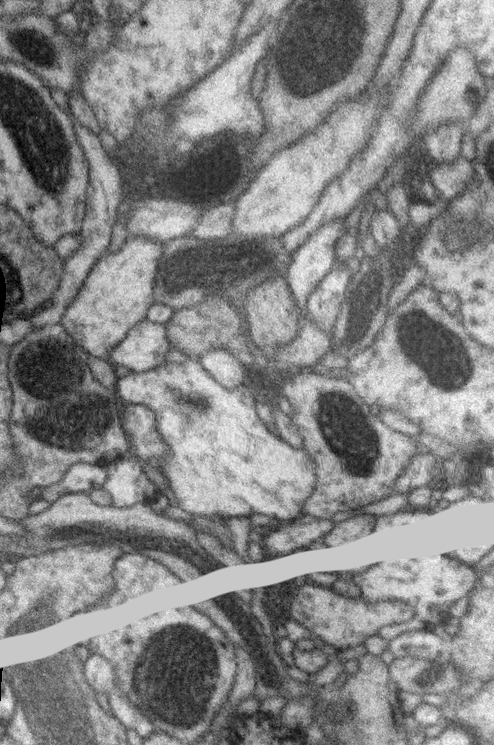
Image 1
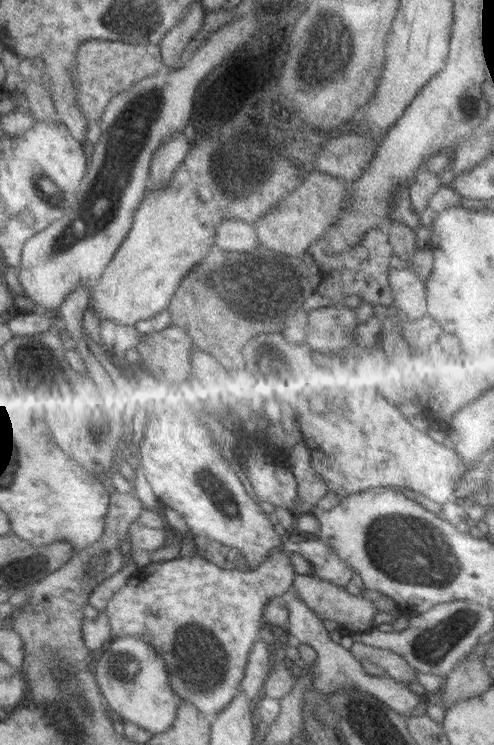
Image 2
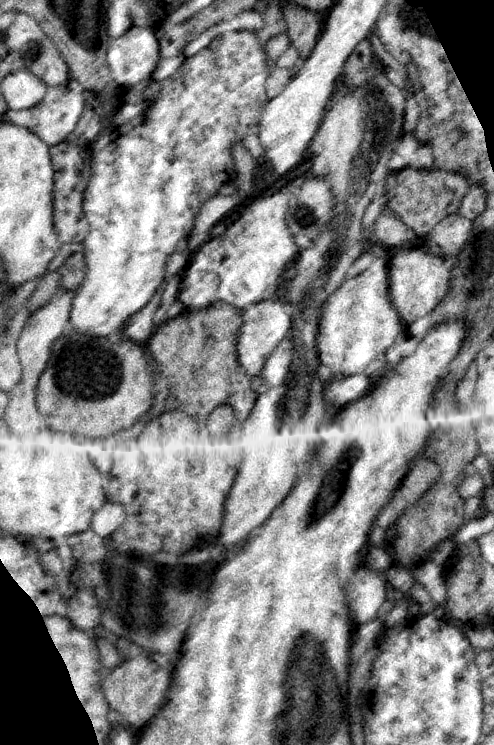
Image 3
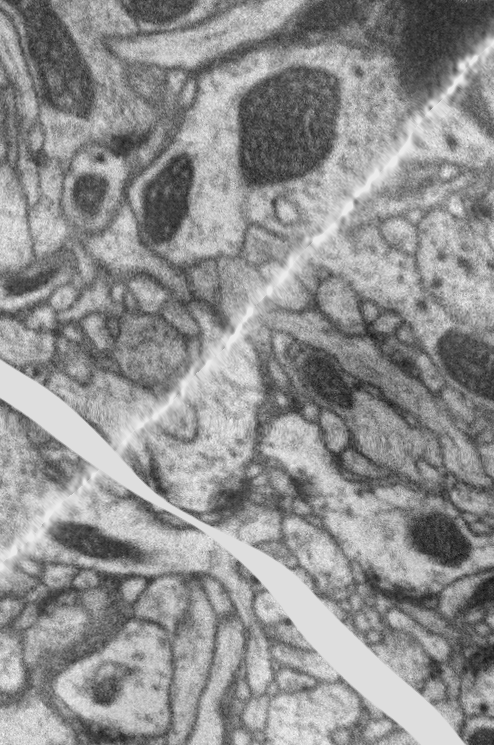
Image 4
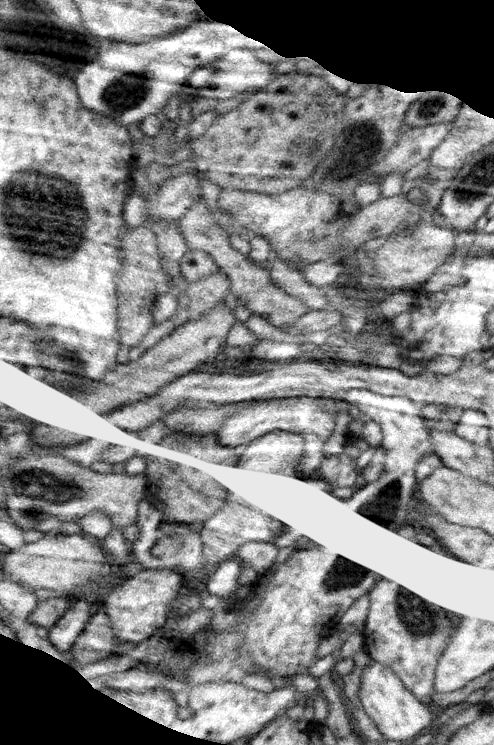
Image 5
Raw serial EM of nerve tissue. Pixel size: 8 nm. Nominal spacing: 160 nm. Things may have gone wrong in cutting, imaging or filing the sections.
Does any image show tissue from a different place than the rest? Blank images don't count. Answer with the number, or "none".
3

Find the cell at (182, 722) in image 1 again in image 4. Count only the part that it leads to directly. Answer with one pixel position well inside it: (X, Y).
(165, 601)

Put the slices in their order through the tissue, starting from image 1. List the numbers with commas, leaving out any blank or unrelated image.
1, 2, 4, 5

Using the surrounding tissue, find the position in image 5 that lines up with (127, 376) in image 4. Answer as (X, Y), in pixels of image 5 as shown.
(205, 495)

